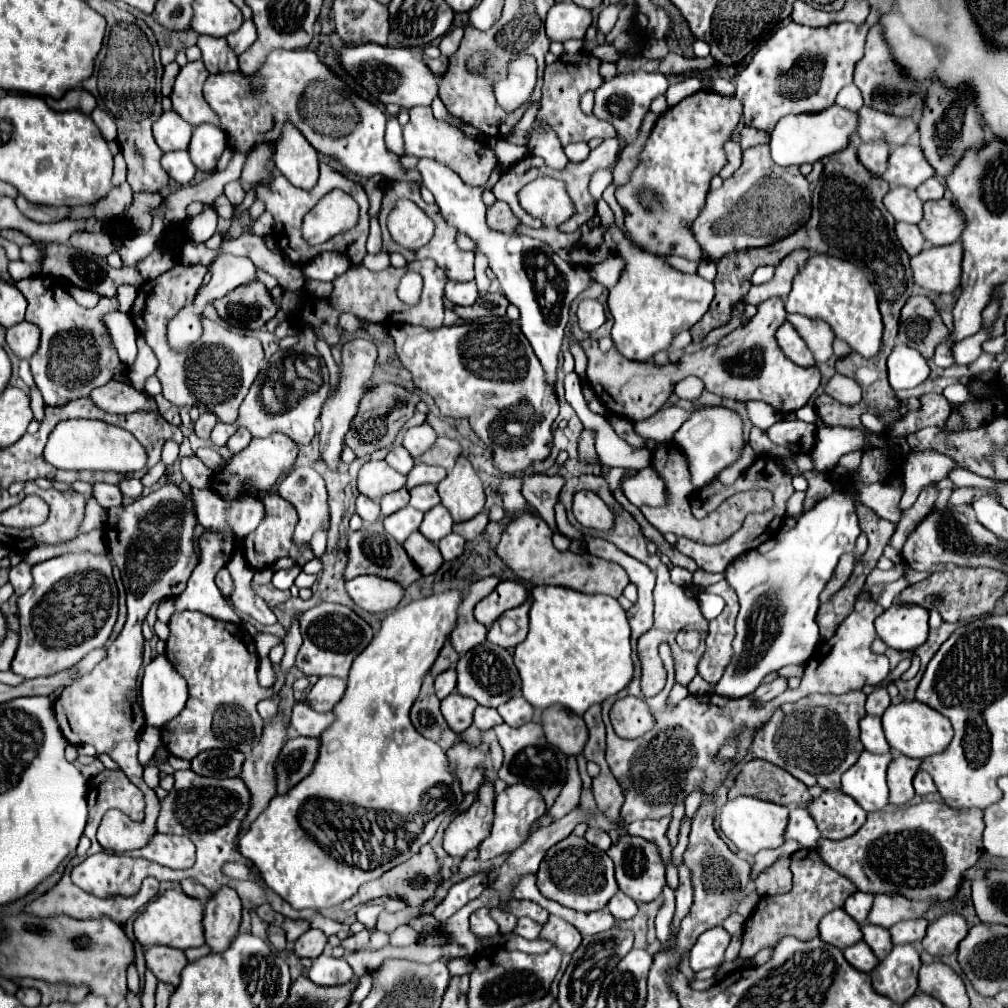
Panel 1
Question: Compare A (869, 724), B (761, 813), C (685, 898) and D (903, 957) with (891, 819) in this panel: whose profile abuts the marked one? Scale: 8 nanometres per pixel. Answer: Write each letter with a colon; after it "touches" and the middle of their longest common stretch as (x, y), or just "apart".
A: apart
B: apart
C: apart
D: apart

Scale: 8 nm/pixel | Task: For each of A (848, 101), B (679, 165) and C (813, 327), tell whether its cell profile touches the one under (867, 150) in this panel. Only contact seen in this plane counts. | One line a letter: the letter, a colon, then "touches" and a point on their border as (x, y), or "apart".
A: apart
B: apart
C: apart

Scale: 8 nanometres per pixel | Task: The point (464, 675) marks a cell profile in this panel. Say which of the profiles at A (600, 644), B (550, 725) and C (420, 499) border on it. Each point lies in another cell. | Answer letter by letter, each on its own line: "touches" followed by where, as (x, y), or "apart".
A: touches (517, 671)
B: apart
C: apart

